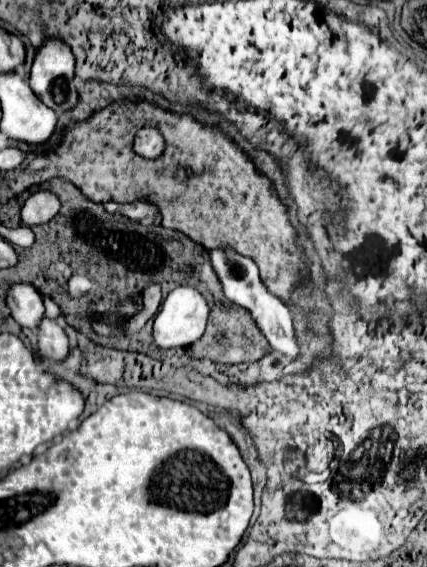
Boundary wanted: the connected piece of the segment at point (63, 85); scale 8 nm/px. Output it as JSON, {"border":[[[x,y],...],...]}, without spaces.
{"border":[[[48,40],[36,54],[36,60],[32,64],[30,72],[30,88],[32,92],[56,114],[64,114],[68,110],[74,110],[78,104],[78,92],[74,86],[74,56],[62,40]]]}

